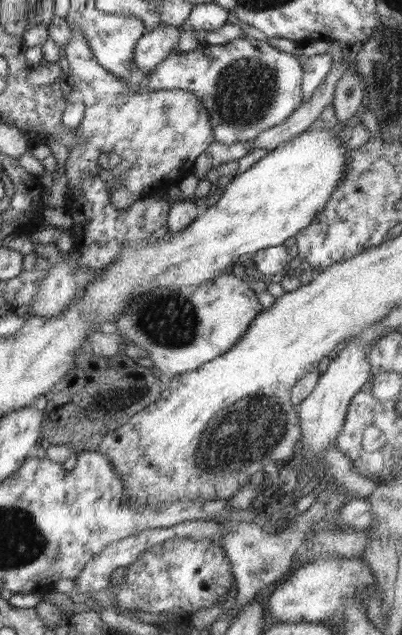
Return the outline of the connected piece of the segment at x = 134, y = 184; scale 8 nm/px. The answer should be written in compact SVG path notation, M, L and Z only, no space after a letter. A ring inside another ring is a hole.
M70 23L70 30L72 38L62 48L69 62L70 83L78 88L79 98L86 107L82 122L75 129L81 141L68 148L70 156L65 165L67 195L75 194L81 189L85 174L104 179L107 184L119 178L121 185L110 191L109 197L112 206L118 210L127 210L135 201L144 199L161 188L179 184L186 174L193 172L195 161L215 141L209 112L197 96L185 90L131 90L126 81L110 73L97 61L78 25ZM107 152L114 152L119 156L116 167L112 169L98 167L99 156Z

